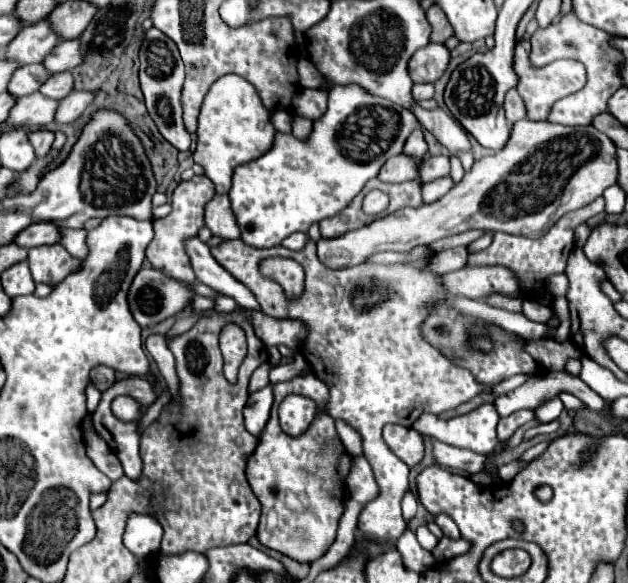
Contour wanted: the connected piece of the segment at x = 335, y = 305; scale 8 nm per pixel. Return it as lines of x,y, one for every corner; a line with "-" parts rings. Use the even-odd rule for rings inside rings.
241,239
223,241
215,247
211,247
211,255
223,265
237,281
243,281
247,289
255,293
255,299
259,301
259,307
263,313
271,317
291,317
301,319
309,327
309,337
305,339
305,359
311,365
311,371
329,387
329,415
333,419
345,419
349,421
363,437
363,455
371,463
375,479
381,487
381,493
375,501
371,501
359,515
359,529
365,533
367,539
389,545
395,543
403,531
407,529
407,523
401,517
401,499
409,489
409,465
401,461
383,441
381,429
387,423
397,425
413,425
413,421
421,413
441,413
447,409
455,409
457,405
469,401
481,391
491,391
491,387
483,387
475,383
473,375
467,369
457,367
449,359
445,359
435,347
431,347
421,337
421,323
425,319
423,305
435,299
441,299
441,293
437,291
437,275
431,275
423,271
425,261
415,265
355,265
351,269
327,269
319,263
315,257
315,243
309,241
303,251
289,251
285,247
271,247
271,249
253,249
249,245
243,245
-
265,257
289,257
301,263
305,269
305,291
301,299
287,301
283,295
283,289
271,281
261,277
259,273
259,261

